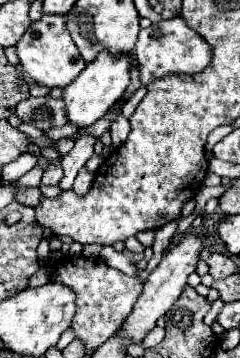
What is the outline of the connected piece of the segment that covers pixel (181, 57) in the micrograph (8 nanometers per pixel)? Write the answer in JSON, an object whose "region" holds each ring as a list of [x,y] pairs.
{"region":[[[173,17],[161,23],[153,23],[147,29],[141,29],[135,53],[141,63],[141,83],[149,85],[155,79],[161,79],[171,73],[199,73],[211,61],[211,45],[195,33],[181,17]]]}

